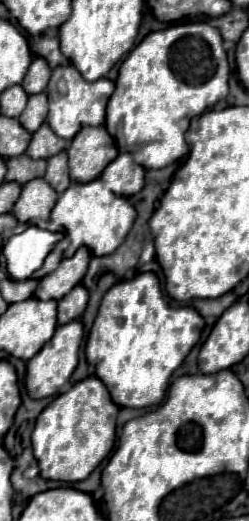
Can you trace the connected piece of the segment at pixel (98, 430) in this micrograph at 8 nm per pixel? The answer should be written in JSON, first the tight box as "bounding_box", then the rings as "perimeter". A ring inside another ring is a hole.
{"bounding_box":[32,377,134,483],"perimeter":[[[86,377],[86,379],[82,379],[82,381],[78,381],[78,383],[74,383],[72,385],[72,389],[68,389],[66,393],[62,393],[62,395],[58,395],[40,415],[38,415],[38,419],[36,419],[36,425],[34,425],[34,431],[32,431],[32,447],[34,447],[34,457],[36,457],[36,461],[38,461],[38,467],[40,467],[40,477],[44,477],[44,479],[54,479],[54,481],[68,481],[68,483],[74,483],[74,481],[82,481],[82,479],[86,479],[100,463],[102,463],[102,459],[104,457],[108,457],[114,450],[116,446],[116,417],[119,411],[123,408],[134,408],[134,407],[120,407],[120,405],[116,405],[116,403],[112,403],[110,401],[110,393],[108,393],[108,389],[106,389],[106,385],[102,385],[102,381],[98,381],[98,377]]]}

